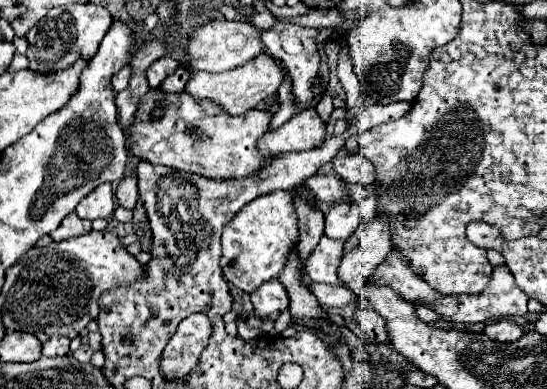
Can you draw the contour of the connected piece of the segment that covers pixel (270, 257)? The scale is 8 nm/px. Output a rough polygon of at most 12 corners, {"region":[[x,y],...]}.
{"region":[[291,191],[261,195],[223,227],[221,271],[251,293],[299,237]]}

